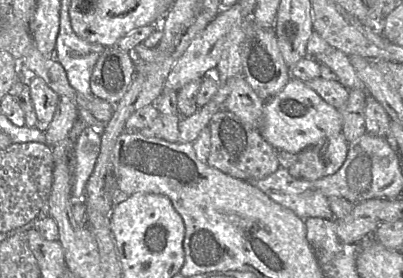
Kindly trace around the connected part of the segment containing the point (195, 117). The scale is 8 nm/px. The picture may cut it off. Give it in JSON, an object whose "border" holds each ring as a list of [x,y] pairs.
{"border":[[[231,85],[219,87],[217,93],[204,106],[200,107],[194,114],[181,118],[179,123],[180,143],[194,143],[200,132],[207,126],[212,117],[224,108],[224,101],[231,92]]]}

